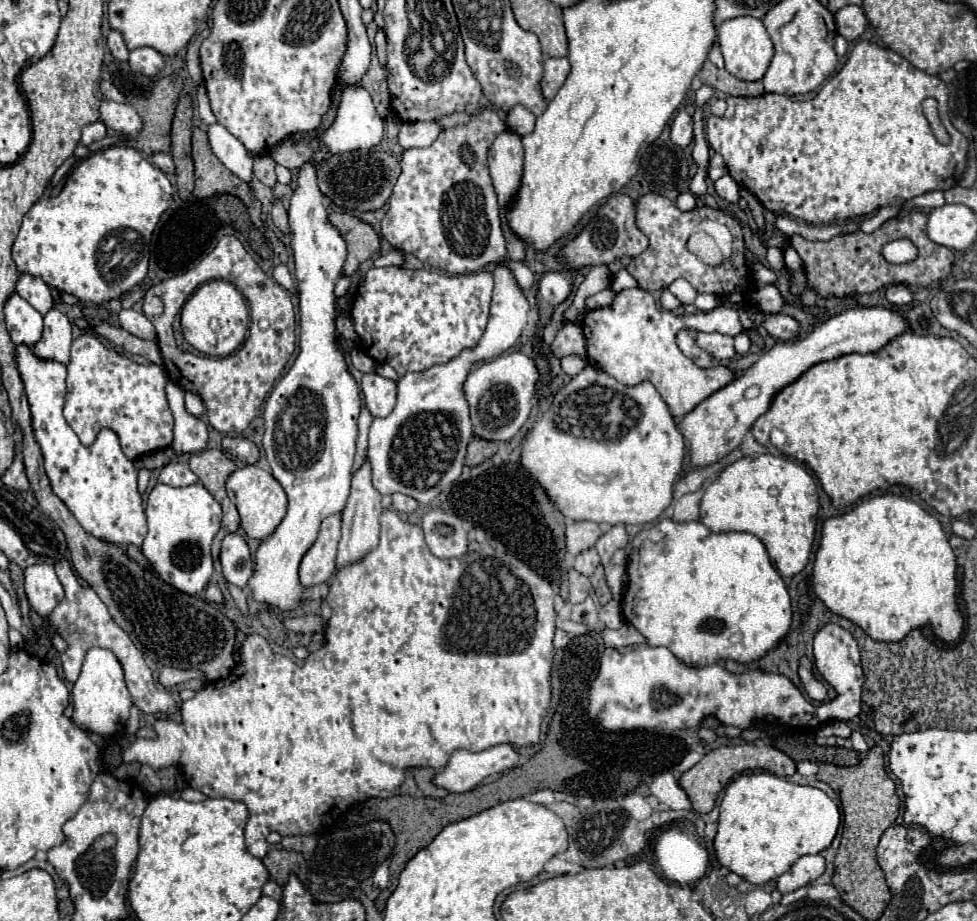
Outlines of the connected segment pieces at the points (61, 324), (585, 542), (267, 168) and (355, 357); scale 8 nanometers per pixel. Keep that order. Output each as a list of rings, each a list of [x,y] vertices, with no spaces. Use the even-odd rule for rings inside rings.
[[[51,308],[45,314],[45,330],[41,340],[33,346],[35,356],[39,360],[55,360],[61,364],[69,362],[69,346],[71,346],[71,322],[69,318],[59,312],[57,308]]]
[[[573,522],[565,530],[567,552],[577,556],[579,552],[595,546],[597,538],[601,536],[601,528],[595,522]]]
[[[263,154],[263,156],[257,156],[255,158],[255,166],[253,166],[253,174],[269,188],[275,186],[277,178],[275,178],[275,162],[269,154]]]
[[[351,350],[351,362],[353,362],[353,366],[357,368],[357,370],[361,370],[361,372],[373,372],[375,370],[375,366],[377,366],[377,362],[375,360],[371,360],[371,356],[367,356],[365,352],[359,352],[359,350]]]

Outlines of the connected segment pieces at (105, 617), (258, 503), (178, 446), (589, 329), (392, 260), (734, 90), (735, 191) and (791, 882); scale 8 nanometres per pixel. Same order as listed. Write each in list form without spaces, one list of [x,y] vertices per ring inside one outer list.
[[[65,558],[59,560],[59,564],[55,564],[55,572],[57,572],[61,584],[65,588],[65,598],[49,614],[49,624],[55,626],[55,630],[59,632],[59,636],[65,642],[77,640],[83,650],[89,650],[91,646],[101,646],[101,648],[111,650],[117,656],[117,660],[121,662],[121,668],[123,668],[123,674],[125,674],[125,684],[127,684],[127,690],[133,698],[133,704],[147,714],[171,716],[175,712],[175,700],[171,698],[169,692],[157,690],[153,674],[143,660],[143,654],[135,648],[135,644],[129,640],[129,636],[113,622],[111,614],[107,612],[107,606],[99,600],[99,596],[91,588],[85,588],[85,586],[79,584],[79,580],[75,578],[75,574],[73,574],[73,570],[71,570],[71,566]]]
[[[243,466],[235,470],[227,478],[227,494],[231,502],[237,506],[241,516],[241,526],[249,538],[263,540],[275,532],[279,522],[285,518],[287,512],[287,496],[281,484],[271,476],[271,472],[259,466]]]
[[[173,382],[167,384],[167,398],[169,398],[169,406],[171,412],[175,416],[175,438],[171,448],[175,452],[201,452],[207,446],[207,424],[189,414],[185,410],[185,400],[183,400],[183,390],[179,386],[175,386]]]
[[[631,288],[619,292],[611,306],[591,310],[585,316],[583,334],[587,338],[587,360],[591,366],[607,372],[625,386],[651,380],[651,384],[669,406],[669,412],[675,418],[681,418],[737,376],[727,366],[703,370],[695,366],[693,360],[683,356],[675,344],[675,334],[681,328],[697,328],[697,332],[719,332],[734,337],[741,333],[743,324],[739,322],[737,310],[723,304],[711,312],[697,312],[693,316],[681,318],[669,310],[663,310],[647,290]]]
[[[392,250],[387,255],[379,256],[374,260],[375,267],[385,267],[385,266],[397,266],[400,267],[404,264],[404,257],[401,251]]]
[[[709,60],[701,68],[701,72],[695,76],[691,88],[697,90],[703,84],[707,84],[707,86],[711,86],[715,90],[721,90],[721,92],[725,92],[729,96],[761,96],[765,92],[763,84],[759,80],[757,82],[743,82],[743,80],[731,76],[729,72],[715,68],[715,64],[711,64]]]
[[[725,174],[723,178],[719,178],[715,182],[715,190],[717,190],[717,194],[721,198],[725,198],[725,200],[729,200],[733,204],[739,202],[739,186],[737,186],[737,182],[729,174]]]
[[[813,854],[813,856],[801,856],[789,872],[785,872],[779,880],[777,880],[777,890],[781,894],[793,892],[801,886],[811,884],[813,880],[817,880],[821,874],[825,872],[825,860],[821,854]]]

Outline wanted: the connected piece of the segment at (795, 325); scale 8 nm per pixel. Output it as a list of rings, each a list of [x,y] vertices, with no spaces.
[[[781,312],[763,314],[763,326],[773,338],[783,340],[783,342],[793,340],[799,334],[799,322],[793,316],[787,316]]]

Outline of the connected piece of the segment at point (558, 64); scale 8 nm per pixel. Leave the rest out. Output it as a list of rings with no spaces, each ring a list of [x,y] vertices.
[[[565,56],[545,60],[545,72],[543,72],[541,88],[543,88],[543,94],[547,100],[551,100],[559,92],[565,78],[569,76],[569,70],[571,70],[571,66],[569,66],[569,60]]]

